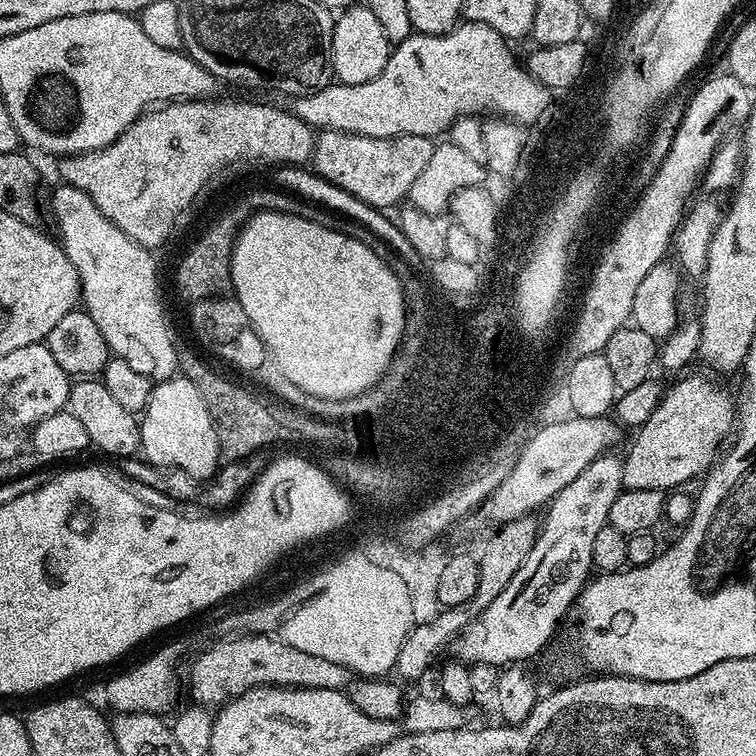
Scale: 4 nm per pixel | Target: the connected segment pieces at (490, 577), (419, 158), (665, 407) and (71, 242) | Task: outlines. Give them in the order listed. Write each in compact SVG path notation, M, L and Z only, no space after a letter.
M532 514L515 519L514 522L506 523L501 528L495 529L489 536L482 552L478 554L480 563L479 582L477 592L467 604L441 609L441 612L430 623L416 624L412 632L403 643L399 651L398 662L395 671L406 680L416 680L423 676L434 660L434 654L451 645L458 633L467 627L486 606L494 602L506 588L506 583L514 578L514 574L521 569L522 563L529 557L539 532L539 519Z
M324 130L316 137L310 164L317 175L329 180L333 186L348 191L371 207L388 210L391 204L407 197L410 186L414 186L426 162L430 162L433 147L433 141L427 136L370 138L362 134Z
M681 375L673 388L669 387L660 397L660 405L646 418L641 428L635 429L632 445L628 453L622 456L622 474L624 475L624 488L634 490L676 490L681 486L688 486L691 480L699 481L711 469L717 459L718 434L730 432L733 425L728 421L730 414L737 414L738 404L732 396L720 384L715 384L708 376L684 376Z
M65 183L59 187L52 192L55 235L80 279L83 311L94 318L94 326L102 330L115 359L130 362L133 370L153 381L169 379L178 368L178 340L172 337L172 328L164 317L153 253L114 226L82 190Z

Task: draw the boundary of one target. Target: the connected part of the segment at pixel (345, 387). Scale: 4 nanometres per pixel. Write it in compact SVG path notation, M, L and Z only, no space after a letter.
M261 210L251 216L240 234L236 237L236 244L232 252L232 274L231 287L234 289L234 297L246 312L251 328L260 336L261 342L271 354L271 363L280 370L291 382L300 386L302 390L310 394L318 395L319 398L328 399L350 399L351 396L368 392L375 387L380 378L384 376L396 352L401 348L401 341L404 339L406 327L406 297L404 285L399 276L391 272L386 262L367 249L361 242L355 241L346 234L335 232L333 228L323 228L312 220L295 216L294 213L281 211Z

